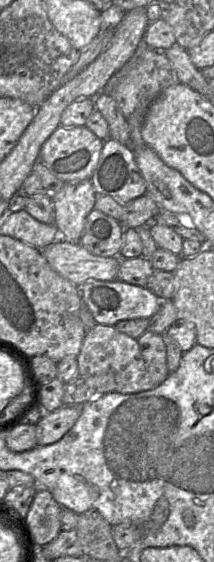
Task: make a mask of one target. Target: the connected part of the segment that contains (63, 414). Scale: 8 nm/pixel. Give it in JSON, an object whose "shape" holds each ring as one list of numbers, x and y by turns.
{"shape":[[64,405,44,413,36,424,37,445,52,444,61,439,76,423,82,413,83,405]]}

